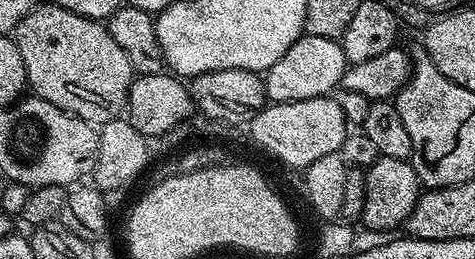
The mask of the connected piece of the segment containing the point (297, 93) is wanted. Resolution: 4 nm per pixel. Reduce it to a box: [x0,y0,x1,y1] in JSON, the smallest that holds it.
[262,33,348,103]

